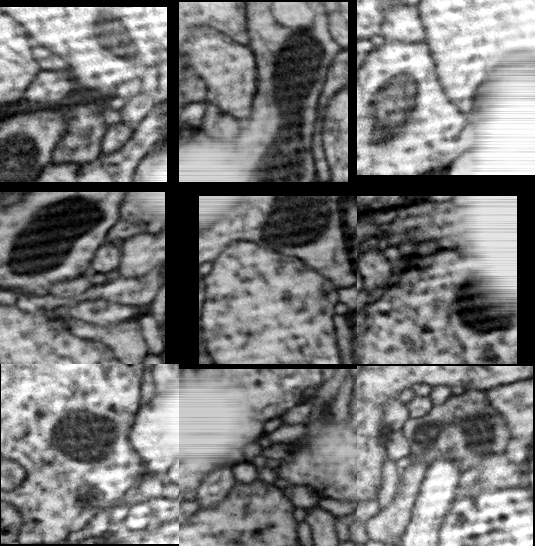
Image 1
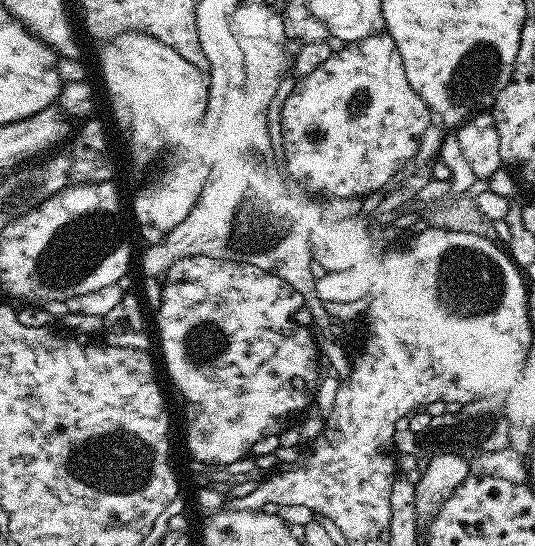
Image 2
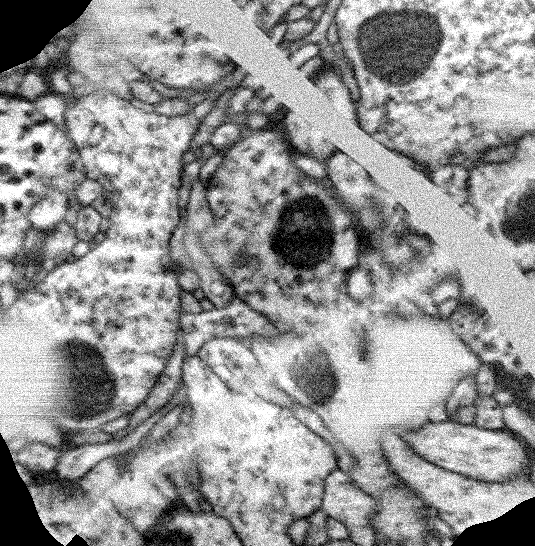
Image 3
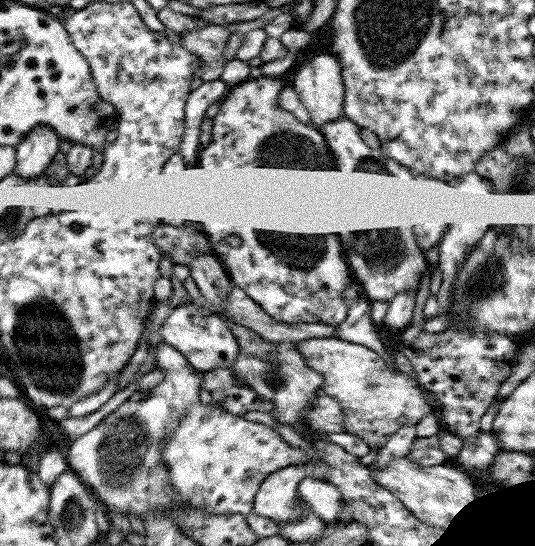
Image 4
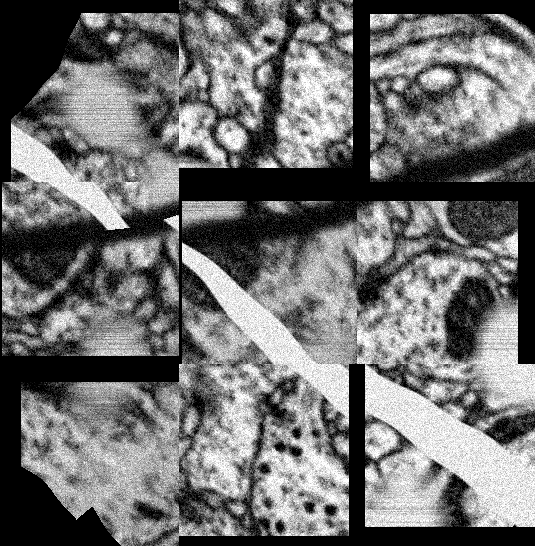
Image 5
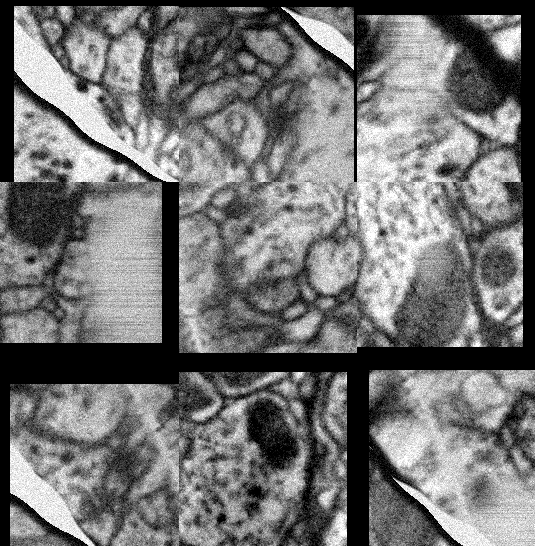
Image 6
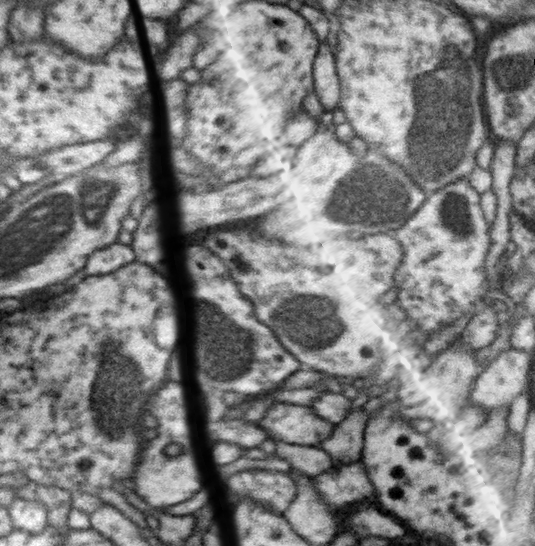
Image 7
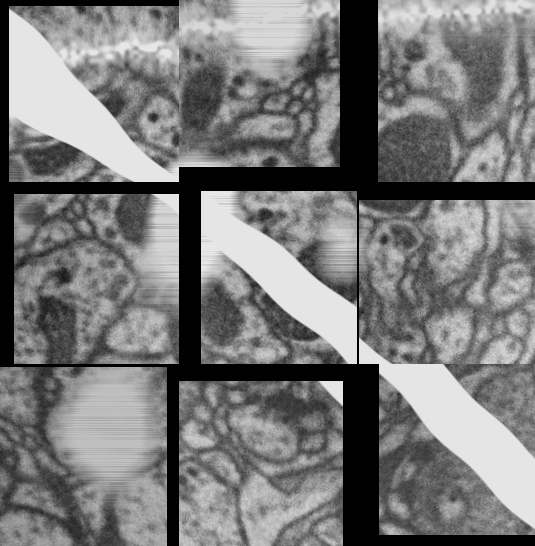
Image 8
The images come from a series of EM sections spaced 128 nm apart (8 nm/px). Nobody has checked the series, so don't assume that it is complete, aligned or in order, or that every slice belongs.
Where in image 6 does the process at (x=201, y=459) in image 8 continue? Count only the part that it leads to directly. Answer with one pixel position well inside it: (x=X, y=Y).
(x=241, y=124)

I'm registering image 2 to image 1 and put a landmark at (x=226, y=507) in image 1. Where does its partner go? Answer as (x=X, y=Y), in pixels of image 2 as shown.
(x=211, y=534)

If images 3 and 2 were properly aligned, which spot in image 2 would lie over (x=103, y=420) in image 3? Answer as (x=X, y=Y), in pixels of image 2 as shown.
(x=457, y=229)

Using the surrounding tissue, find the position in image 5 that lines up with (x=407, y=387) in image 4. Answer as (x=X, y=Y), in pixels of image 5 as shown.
(x=275, y=78)

